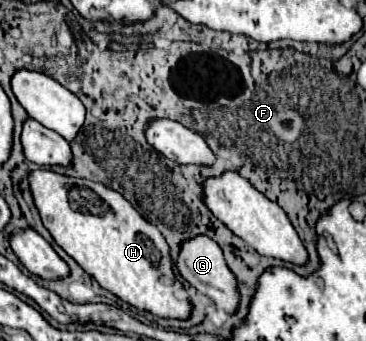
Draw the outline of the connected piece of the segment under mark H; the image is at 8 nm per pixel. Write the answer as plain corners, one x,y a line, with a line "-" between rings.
49,168
29,172
29,192
53,240
93,276
101,288
161,318
189,316
189,302
173,296
173,292
181,288
181,282
173,276
173,262
165,238
119,192
93,180
57,174

